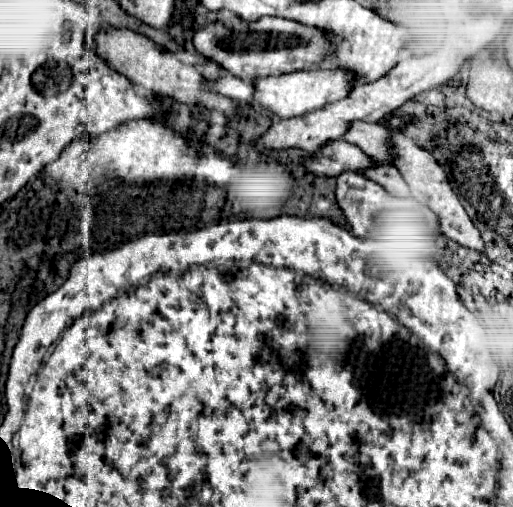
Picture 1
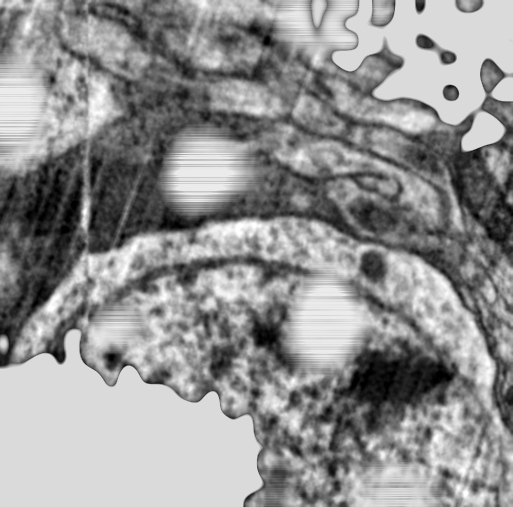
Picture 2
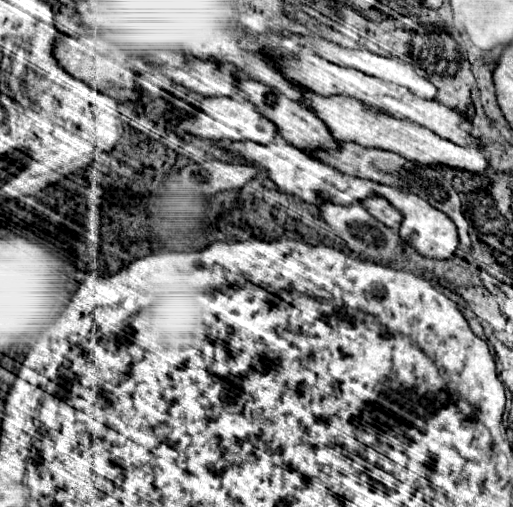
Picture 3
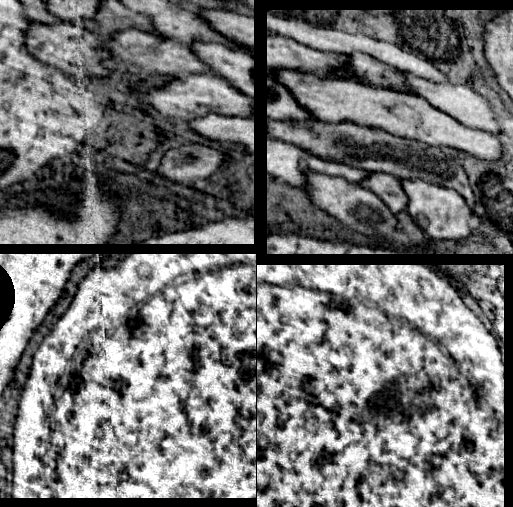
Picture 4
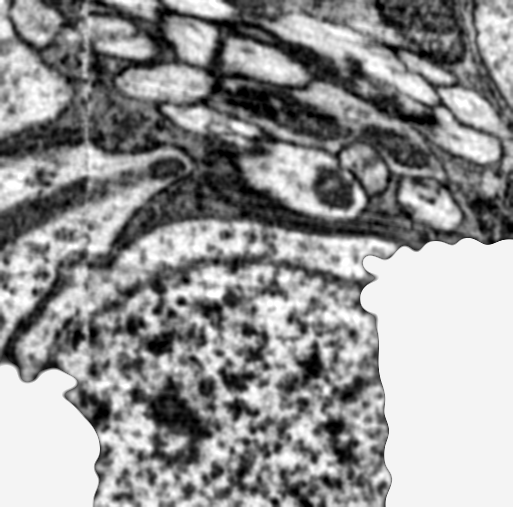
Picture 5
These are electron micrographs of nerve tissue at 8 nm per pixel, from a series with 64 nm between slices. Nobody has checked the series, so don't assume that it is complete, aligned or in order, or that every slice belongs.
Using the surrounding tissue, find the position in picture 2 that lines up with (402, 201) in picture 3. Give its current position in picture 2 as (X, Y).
(394, 174)

